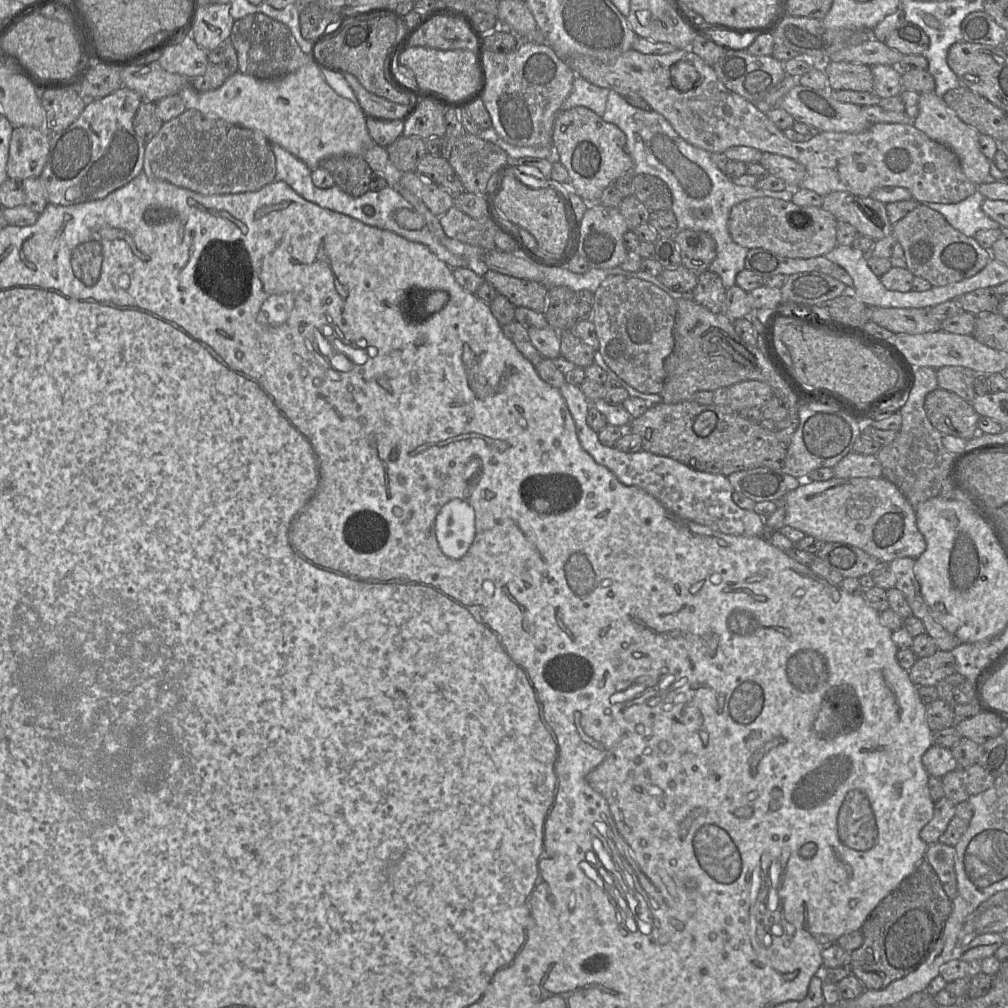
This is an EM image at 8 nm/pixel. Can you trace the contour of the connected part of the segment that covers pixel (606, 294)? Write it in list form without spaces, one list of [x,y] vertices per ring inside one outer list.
[[[622,275],[607,277],[593,296],[592,323],[599,341],[597,353],[636,390],[660,394],[665,380],[665,360],[674,348],[677,301],[652,283]]]

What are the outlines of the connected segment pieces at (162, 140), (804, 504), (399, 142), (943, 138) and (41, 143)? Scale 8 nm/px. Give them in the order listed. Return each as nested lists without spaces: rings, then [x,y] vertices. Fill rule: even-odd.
[[[186,109],[179,116],[164,122],[158,133],[145,144],[142,173],[151,179],[203,195],[253,192],[275,180],[276,160],[271,145],[256,130],[231,124],[215,115]]]
[[[833,477],[826,481],[803,480],[801,484],[794,490],[785,495],[786,515],[784,523],[787,526],[793,527],[802,531],[806,536],[812,536],[823,542],[838,542],[847,543],[858,547],[867,554],[877,558],[880,562],[891,562],[896,558],[910,557],[917,559],[926,549],[926,541],[922,533],[917,527],[915,508],[904,497],[898,487],[884,477],[858,477],[858,478],[836,478]]]
[[[402,135],[385,148],[391,162],[402,173],[406,173],[415,171],[418,163],[428,153],[426,140]]]
[[[920,93],[918,115],[914,118],[912,125],[925,133],[930,139],[951,149],[959,158],[965,176],[977,186],[983,183],[984,179],[990,174],[990,160],[979,147],[978,137],[980,133],[964,123],[935,93]]]
[[[14,128],[9,143],[8,178],[15,181],[39,178],[48,160],[50,138],[46,129]]]

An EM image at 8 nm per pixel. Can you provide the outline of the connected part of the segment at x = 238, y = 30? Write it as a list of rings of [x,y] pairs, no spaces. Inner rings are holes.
[[[262,13],[235,20],[229,40],[237,53],[238,71],[261,80],[280,78],[314,61],[312,55],[303,52],[286,25]]]

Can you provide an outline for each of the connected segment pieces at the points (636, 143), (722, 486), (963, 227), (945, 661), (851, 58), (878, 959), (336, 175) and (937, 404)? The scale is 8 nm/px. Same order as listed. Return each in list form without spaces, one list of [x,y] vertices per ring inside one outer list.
[[[610,90],[607,98],[605,112],[602,119],[618,126],[626,135],[627,149],[633,161],[632,172],[636,174],[649,174],[659,178],[669,189],[672,196],[671,211],[674,213],[678,231],[691,229],[707,233],[715,242],[716,257],[708,267],[708,271],[716,273],[722,280],[726,289],[736,285],[737,274],[745,269],[747,248],[735,243],[728,231],[728,220],[731,209],[740,202],[757,197],[771,197],[791,201],[793,188],[786,187],[782,191],[762,190],[756,187],[734,184],[711,160],[711,153],[697,148],[685,141],[660,113],[653,110],[643,110],[629,104],[619,93]]]
[[[566,382],[559,388],[559,391],[574,420],[576,433],[582,448],[589,453],[598,464],[608,468],[622,484],[627,486],[637,486],[643,489],[677,516],[706,526],[712,530],[728,535],[764,537],[764,518],[754,510],[742,509],[735,504],[732,499],[734,489],[727,476],[698,471],[672,458],[656,455],[645,450],[635,453],[626,453],[620,451],[616,447],[608,447],[603,445],[598,438],[598,433],[587,425],[586,417],[592,404],[586,399],[580,387],[578,385]]]
[[[977,190],[965,200],[954,204],[921,203],[940,213],[962,234],[973,237],[981,229],[999,229],[1000,225],[982,210],[985,197]]]
[[[938,649],[931,656],[918,658],[909,670],[909,676],[916,686],[936,686],[955,672],[956,661],[951,651]]]
[[[873,40],[841,49],[825,61],[861,63],[870,67],[878,64],[892,66],[897,65],[902,57],[901,52],[888,47],[886,43]]]
[[[925,859],[905,877],[866,918],[860,931],[863,944],[849,954],[852,973],[866,989],[883,989],[918,969],[935,950],[952,912],[948,897],[932,866]]]
[[[360,155],[330,157],[319,167],[331,174],[337,187],[353,197],[369,191],[373,170]]]
[[[937,388],[926,396],[924,407],[929,421],[942,435],[971,440],[978,434],[980,415],[957,394]]]

